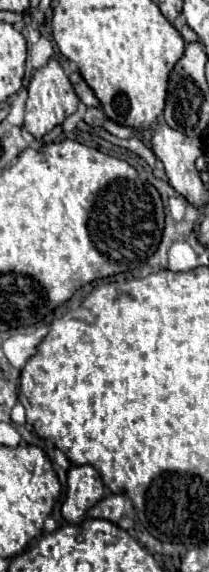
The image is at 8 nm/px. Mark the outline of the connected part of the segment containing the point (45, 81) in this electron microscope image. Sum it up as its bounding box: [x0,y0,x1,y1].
[24,59,78,139]

